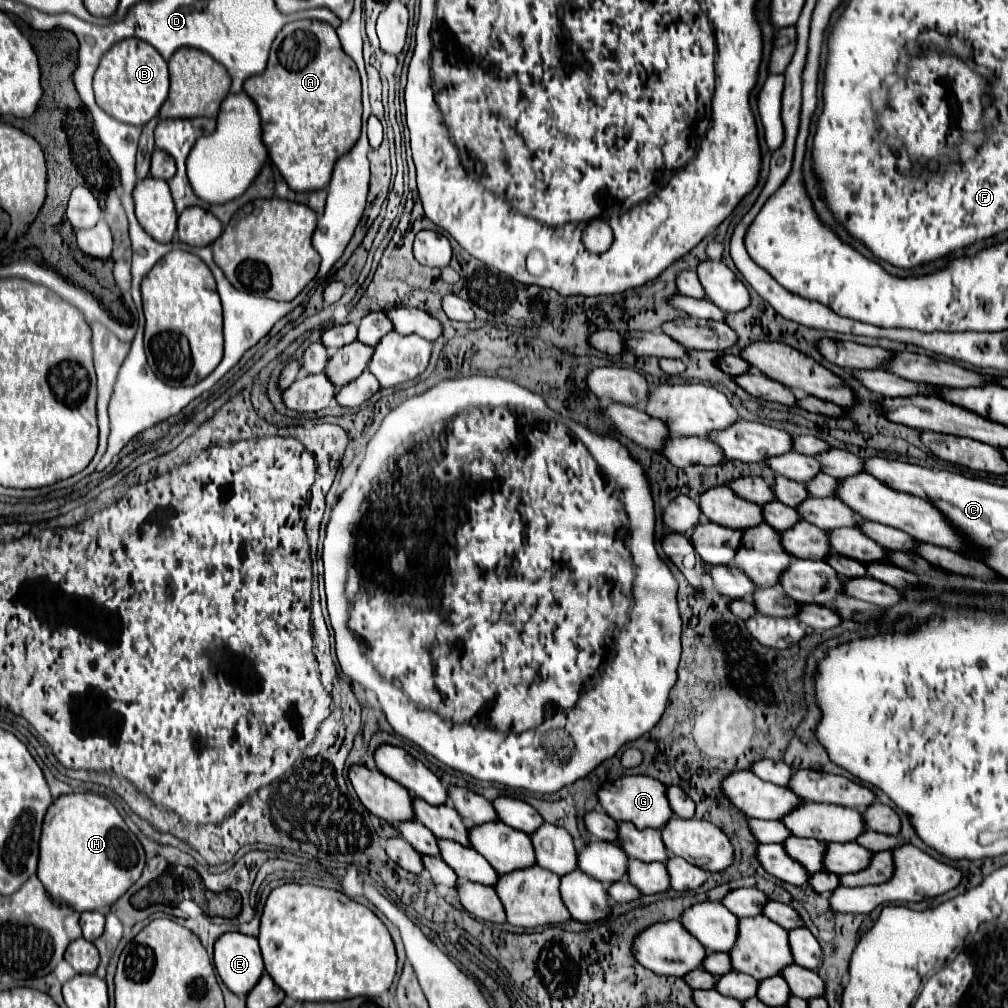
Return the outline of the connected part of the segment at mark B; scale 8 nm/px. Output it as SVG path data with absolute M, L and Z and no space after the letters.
M128 38L114 44L100 60L100 66L94 74L94 94L98 106L112 118L144 126L154 118L168 96L170 80L168 66L164 58L148 42L140 38Z

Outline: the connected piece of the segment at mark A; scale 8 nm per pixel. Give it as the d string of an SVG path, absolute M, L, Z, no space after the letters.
M298 20L286 24L272 42L266 70L246 80L244 92L258 106L262 118L262 142L288 186L294 192L322 190L330 182L334 162L356 144L362 118L360 76L352 58L342 50L336 30L320 20Z

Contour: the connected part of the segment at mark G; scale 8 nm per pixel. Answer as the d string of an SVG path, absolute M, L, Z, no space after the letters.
M624 776L618 780L606 782L596 792L596 796L608 816L616 820L630 820L636 828L662 828L672 816L672 810L664 796L664 784L648 776Z

